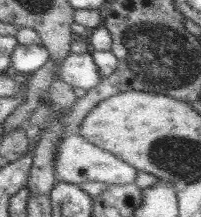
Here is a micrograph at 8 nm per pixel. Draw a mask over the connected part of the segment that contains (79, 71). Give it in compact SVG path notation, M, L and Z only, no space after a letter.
M91 52L69 53L60 63L57 75L61 81L73 88L91 89L101 81L101 75L97 73L97 65L94 64Z

